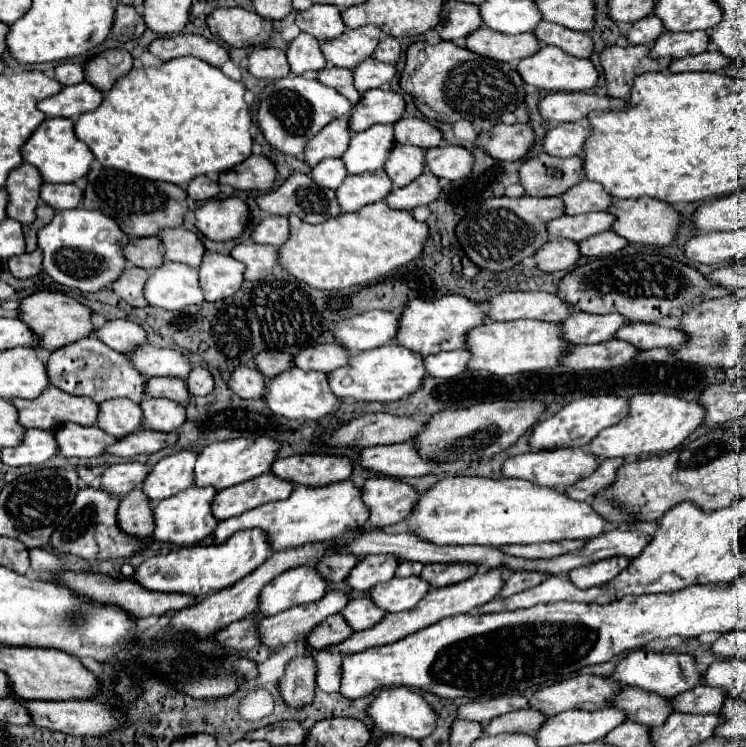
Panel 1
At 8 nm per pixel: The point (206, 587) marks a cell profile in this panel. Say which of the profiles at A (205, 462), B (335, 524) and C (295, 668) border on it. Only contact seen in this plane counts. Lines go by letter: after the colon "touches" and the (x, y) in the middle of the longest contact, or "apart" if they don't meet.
A: apart
B: touches (246, 529)
C: apart

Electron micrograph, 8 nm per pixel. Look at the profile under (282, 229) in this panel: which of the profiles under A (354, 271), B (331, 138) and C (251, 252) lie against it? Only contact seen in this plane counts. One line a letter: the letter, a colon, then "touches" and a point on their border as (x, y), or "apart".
A: touches (289, 232)
B: apart
C: touches (266, 244)

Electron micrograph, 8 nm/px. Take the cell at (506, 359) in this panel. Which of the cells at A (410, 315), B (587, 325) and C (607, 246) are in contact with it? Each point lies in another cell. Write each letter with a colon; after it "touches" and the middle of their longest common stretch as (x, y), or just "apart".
A: touches (470, 330)
B: touches (563, 334)
C: apart

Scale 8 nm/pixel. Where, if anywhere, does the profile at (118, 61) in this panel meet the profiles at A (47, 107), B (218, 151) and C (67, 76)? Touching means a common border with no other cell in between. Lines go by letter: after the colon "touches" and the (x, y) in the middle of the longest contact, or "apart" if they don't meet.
A: touches (94, 86)
B: touches (117, 80)
C: touches (84, 72)

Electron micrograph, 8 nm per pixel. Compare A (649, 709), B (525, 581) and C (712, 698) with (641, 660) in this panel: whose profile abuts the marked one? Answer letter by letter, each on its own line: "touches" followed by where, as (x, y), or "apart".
A: touches (647, 690)
B: apart
C: touches (686, 690)

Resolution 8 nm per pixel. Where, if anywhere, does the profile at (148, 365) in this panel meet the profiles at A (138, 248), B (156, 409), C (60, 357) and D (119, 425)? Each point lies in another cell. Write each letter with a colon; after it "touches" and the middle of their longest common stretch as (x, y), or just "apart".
A: apart
B: apart
C: touches (133, 365)
D: apart

